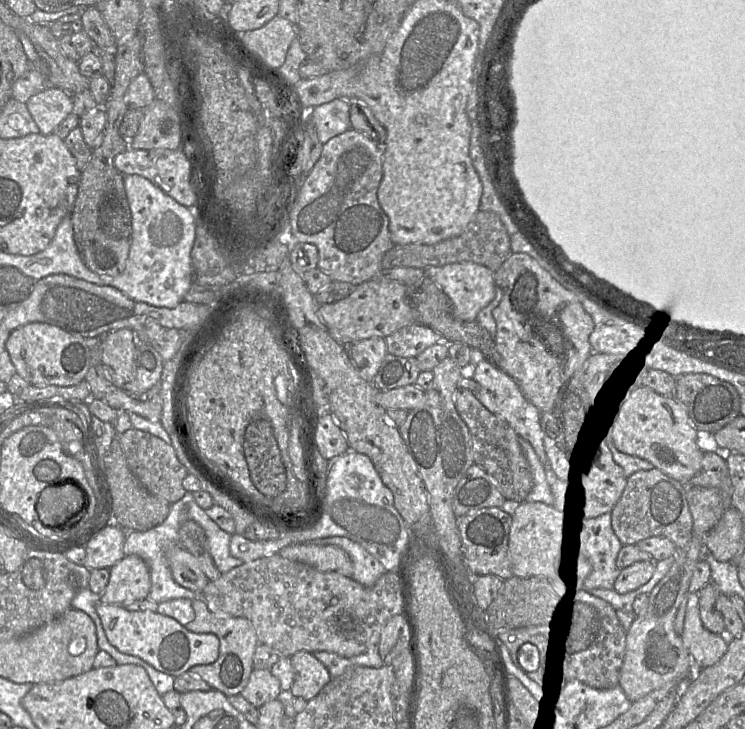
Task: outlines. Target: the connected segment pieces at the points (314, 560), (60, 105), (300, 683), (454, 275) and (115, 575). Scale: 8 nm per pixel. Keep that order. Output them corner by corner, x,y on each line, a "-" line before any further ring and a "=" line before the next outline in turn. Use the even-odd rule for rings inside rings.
291,544
278,554
286,559
307,564
321,572
337,572
352,578
353,563
348,554
335,545
=
55,86
33,95
26,105
44,135
54,133
57,126
73,112
72,95
=
299,651
290,657
294,678
289,693
306,701
313,699
330,682
328,669
307,651
=
460,262
433,267
426,270
426,275
440,287
451,300
455,316
466,322
476,321
478,313
496,296
494,272
473,262
=
124,556
109,571
109,581
99,596
99,602
126,605
148,597
151,588
150,572
141,557

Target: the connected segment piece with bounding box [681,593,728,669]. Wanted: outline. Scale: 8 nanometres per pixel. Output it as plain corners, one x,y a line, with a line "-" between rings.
698,593
689,595
681,637
697,669
714,665
727,651
728,644
721,634
704,627
699,613

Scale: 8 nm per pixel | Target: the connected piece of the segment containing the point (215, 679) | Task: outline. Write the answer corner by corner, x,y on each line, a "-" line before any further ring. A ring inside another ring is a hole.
201,596
192,600
194,619
185,628
194,633
213,633
219,639
219,654
211,664
192,666
187,672
206,681
212,689
227,697
239,694
247,685
253,668
254,651
259,644
251,622
244,617
218,616
211,612

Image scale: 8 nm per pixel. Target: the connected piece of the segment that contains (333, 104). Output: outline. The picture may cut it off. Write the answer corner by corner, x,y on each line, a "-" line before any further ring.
334,99
316,106
311,115
317,136
322,144
351,128
350,104
346,99

